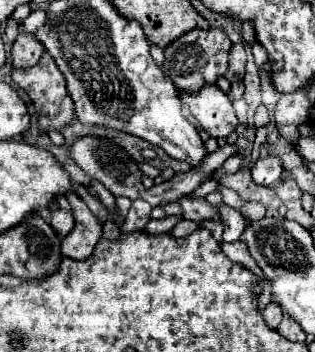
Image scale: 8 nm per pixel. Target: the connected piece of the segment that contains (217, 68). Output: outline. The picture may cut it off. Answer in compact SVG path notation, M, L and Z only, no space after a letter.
M194 28L164 48L162 72L174 82L174 86L178 90L186 90L190 94L196 94L202 86L216 84L216 80L226 74L230 48L232 48L232 42L224 30L220 30L220 28L210 28L210 30Z

